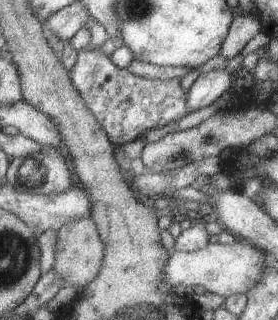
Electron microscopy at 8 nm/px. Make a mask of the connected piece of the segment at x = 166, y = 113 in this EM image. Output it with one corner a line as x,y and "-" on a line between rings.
88,46
77,51
76,62
67,73
72,86
113,147
141,138
146,130
164,128
166,124
185,119
186,91
180,88
177,78
142,78
125,69
120,70
112,64
108,55

